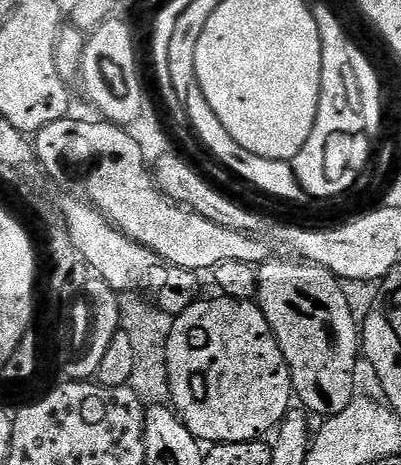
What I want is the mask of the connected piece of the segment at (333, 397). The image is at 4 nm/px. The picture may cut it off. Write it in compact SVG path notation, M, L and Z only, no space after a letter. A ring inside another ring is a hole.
M268 259L258 266L259 295L257 304L265 315L277 343L281 347L281 355L285 355L285 363L291 368L291 387L298 404L308 414L328 419L340 415L345 407L349 407L357 396L355 390L355 368L361 365L361 325L355 321L355 313L351 310L351 301L339 278L334 277L327 269L319 265L304 263L299 259L291 261L275 261Z

